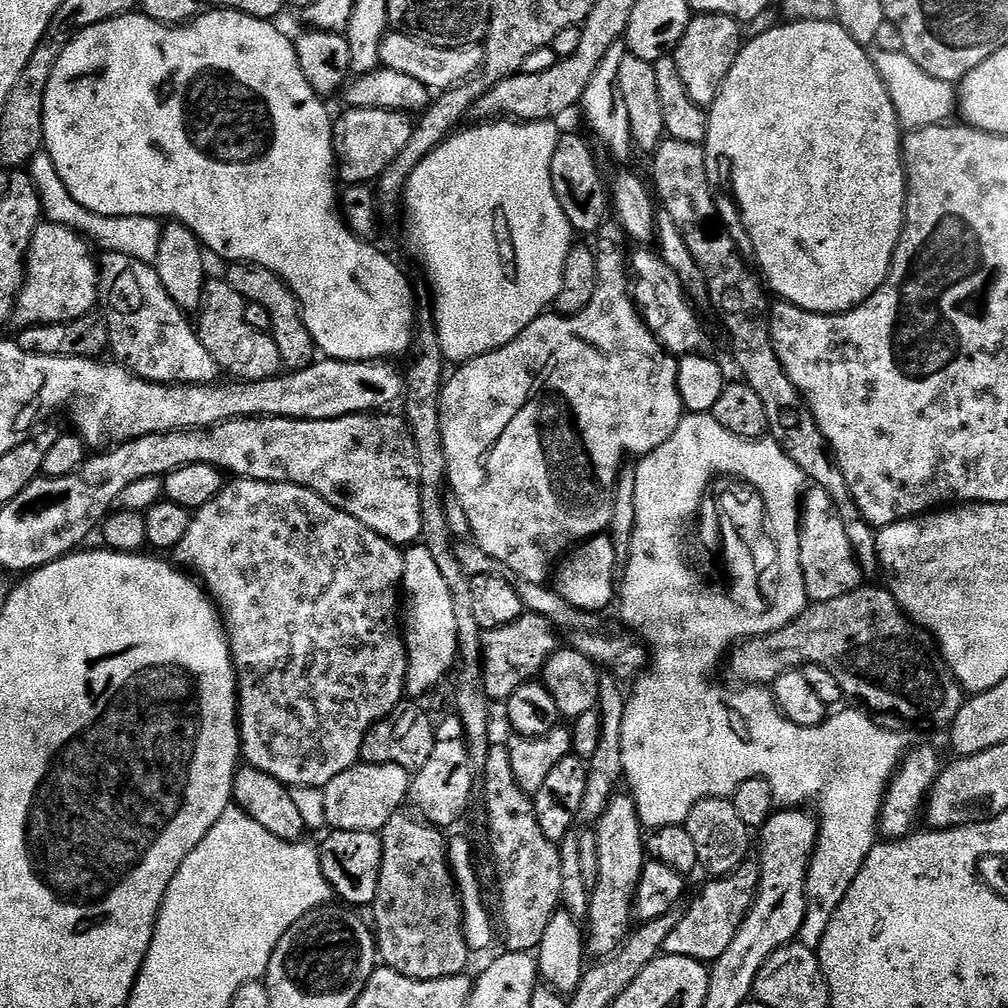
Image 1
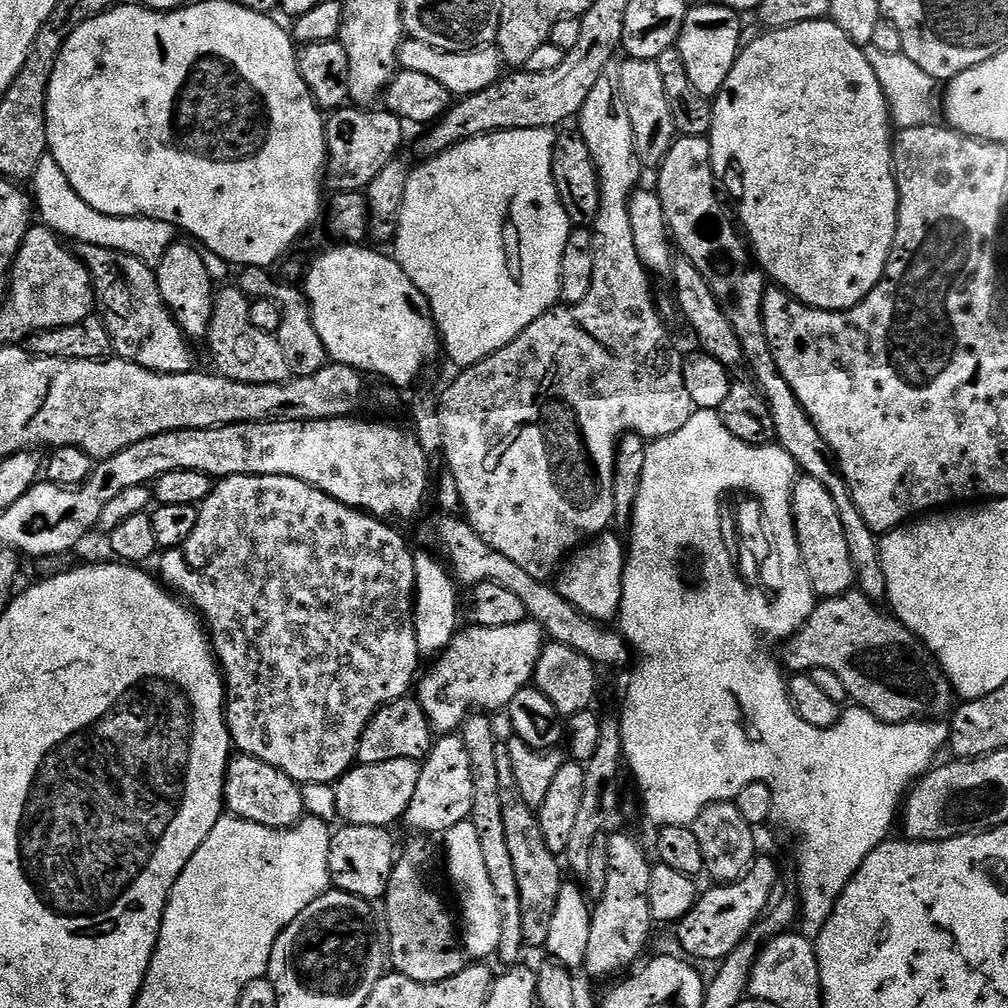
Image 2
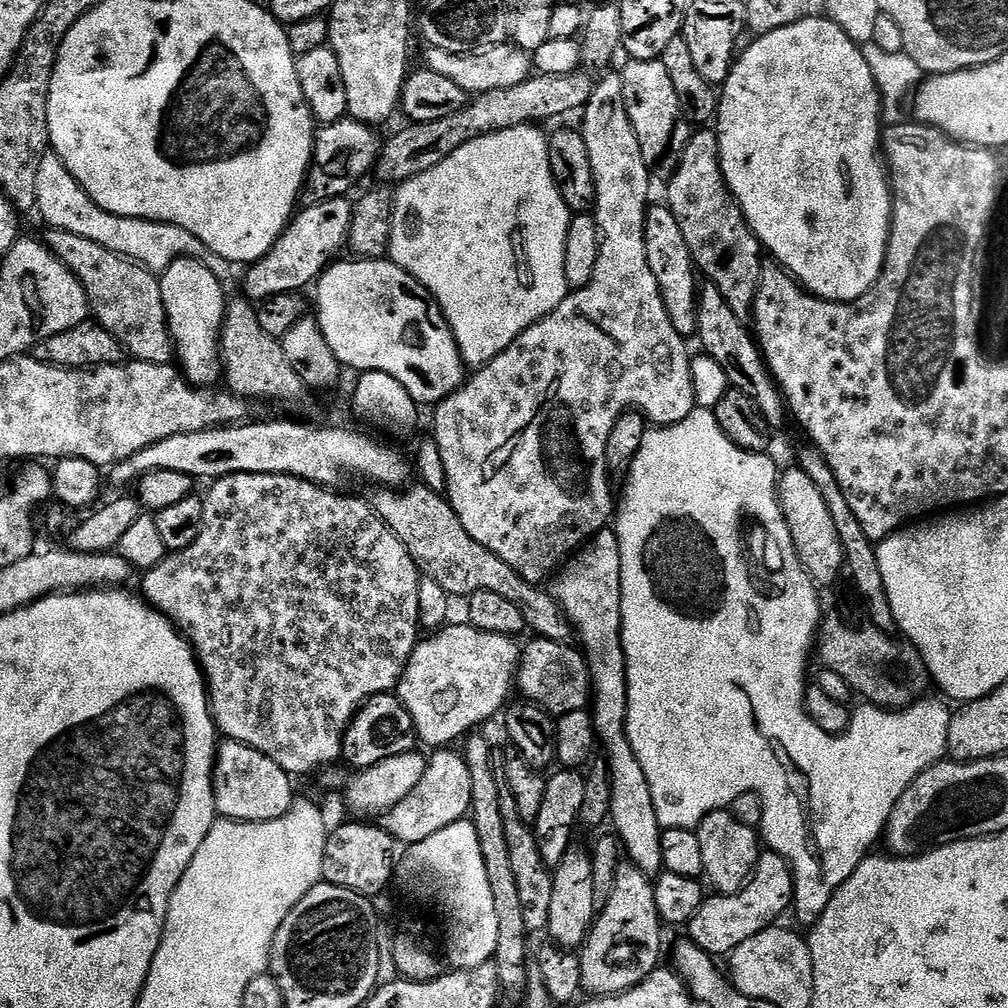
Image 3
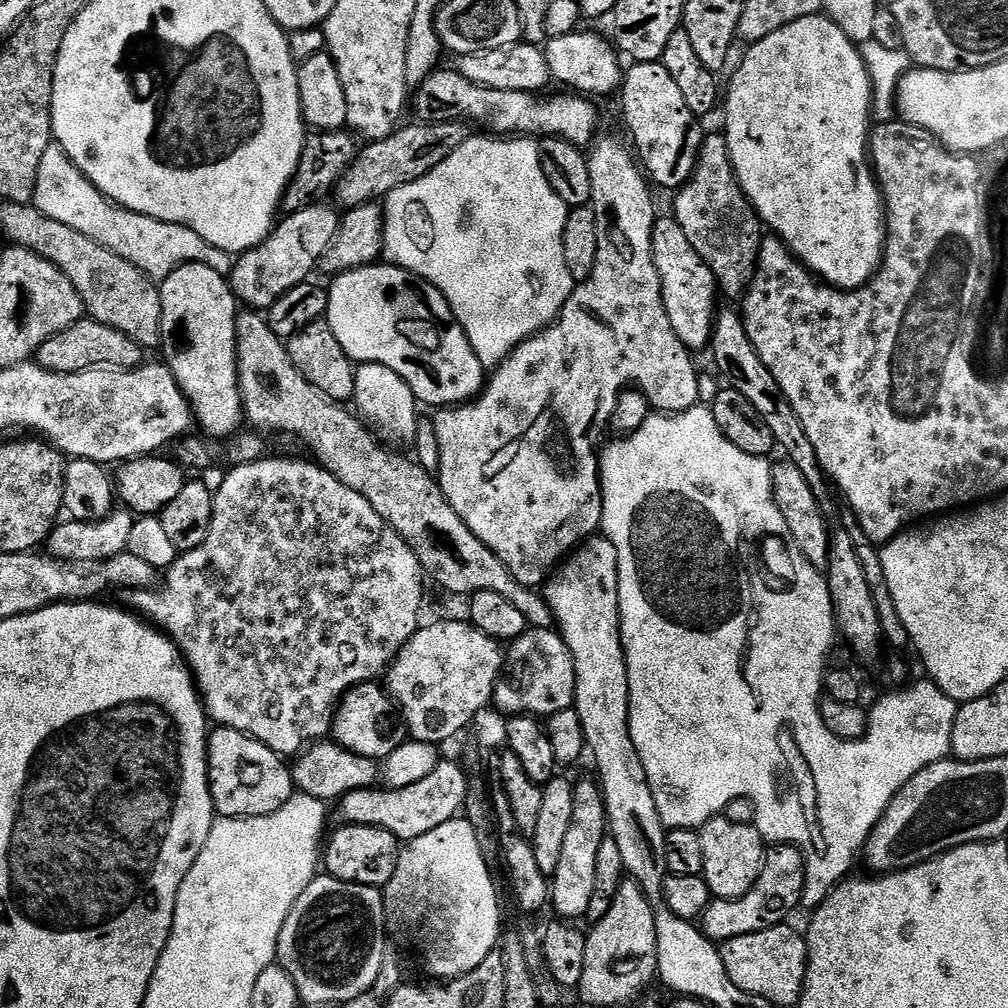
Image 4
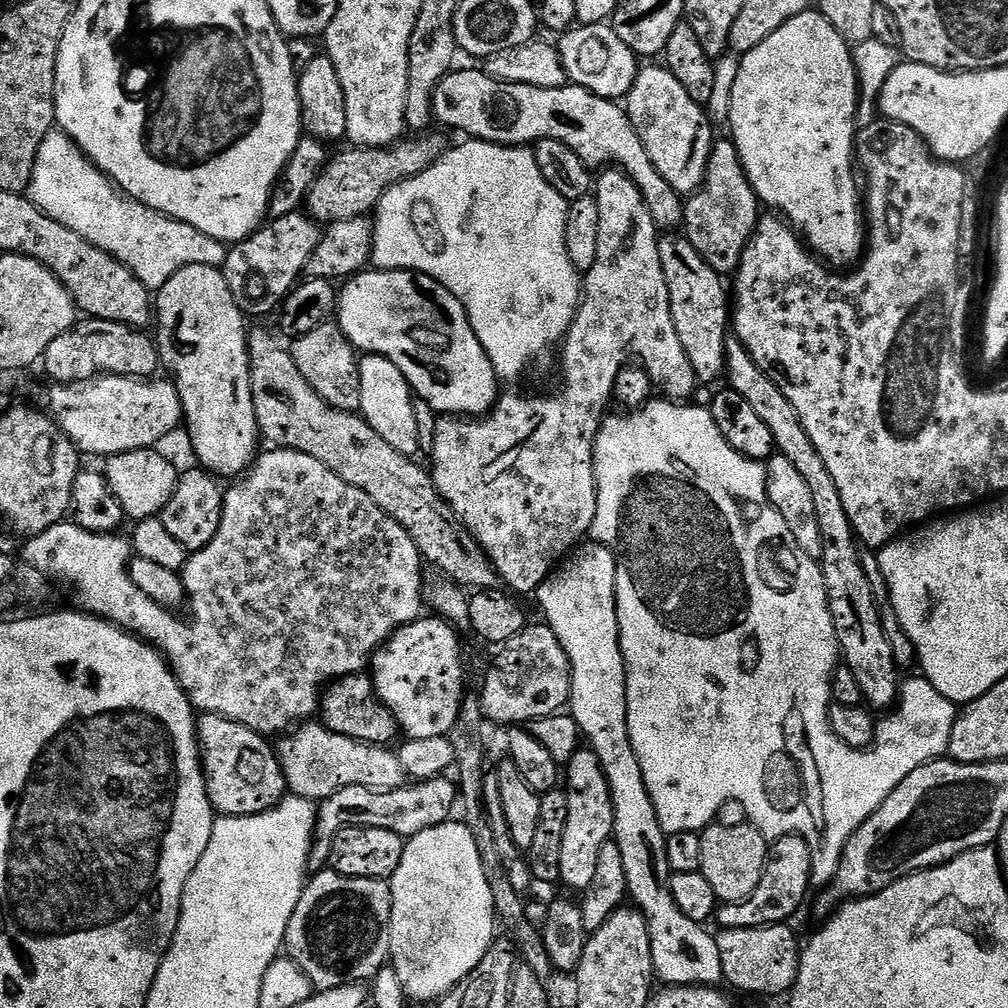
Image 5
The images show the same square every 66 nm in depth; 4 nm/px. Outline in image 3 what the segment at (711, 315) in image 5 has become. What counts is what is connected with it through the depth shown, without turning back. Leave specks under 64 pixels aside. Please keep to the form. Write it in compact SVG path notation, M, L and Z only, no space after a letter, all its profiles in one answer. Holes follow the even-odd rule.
M653 203L649 207L644 223L644 241L650 270L654 270L654 278L658 278L666 314L670 314L670 322L674 322L674 330L678 330L678 334L682 337L695 337L698 322L698 310L696 309L698 269L686 246L686 238L682 238L682 230L678 230L678 222L674 218L674 214L663 203Z

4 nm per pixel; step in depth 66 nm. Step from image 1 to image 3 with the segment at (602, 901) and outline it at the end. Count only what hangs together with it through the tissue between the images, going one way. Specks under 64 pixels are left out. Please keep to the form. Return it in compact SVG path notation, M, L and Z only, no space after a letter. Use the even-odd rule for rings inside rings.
M630 862L620 863L614 890L610 890L610 898L592 921L592 929L579 953L583 991L592 996L617 996L643 982L661 963L660 928L653 877Z

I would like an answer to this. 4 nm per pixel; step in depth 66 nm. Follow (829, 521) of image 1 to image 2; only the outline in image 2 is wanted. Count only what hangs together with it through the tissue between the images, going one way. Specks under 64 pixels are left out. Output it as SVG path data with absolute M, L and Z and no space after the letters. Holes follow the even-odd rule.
M803 474L797 475L792 487L792 521L796 527L800 557L817 597L842 596L853 591L856 575L850 546L846 546L846 530L842 530L838 506L834 506L834 498L830 498L822 482Z

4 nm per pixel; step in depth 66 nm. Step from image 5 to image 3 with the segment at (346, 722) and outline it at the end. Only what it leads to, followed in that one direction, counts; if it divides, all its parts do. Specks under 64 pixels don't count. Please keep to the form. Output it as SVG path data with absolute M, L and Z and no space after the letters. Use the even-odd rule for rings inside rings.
M383 692L371 696L350 722L344 735L345 761L353 764L353 769L363 770L378 762L386 762L386 758L398 758L398 754L415 752L418 748L418 737L414 718L410 718L410 710L401 702L399 696L392 692Z

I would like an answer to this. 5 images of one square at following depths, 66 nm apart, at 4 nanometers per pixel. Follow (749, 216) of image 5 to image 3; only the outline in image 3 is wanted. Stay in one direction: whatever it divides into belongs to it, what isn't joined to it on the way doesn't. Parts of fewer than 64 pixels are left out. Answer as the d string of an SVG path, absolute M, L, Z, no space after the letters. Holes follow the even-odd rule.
M701 127L689 135L680 164L667 184L666 206L674 214L682 238L686 238L692 261L703 275L704 272L708 275L705 276L707 283L718 286L730 310L747 321L752 315L752 304L760 285L762 245L724 181L720 143L711 127Z

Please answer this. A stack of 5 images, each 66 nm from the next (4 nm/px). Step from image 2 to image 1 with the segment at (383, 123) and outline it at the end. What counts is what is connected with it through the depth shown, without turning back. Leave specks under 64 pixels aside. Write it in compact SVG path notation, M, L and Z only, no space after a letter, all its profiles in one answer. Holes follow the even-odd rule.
M345 107L341 116L337 115L334 120L332 133L336 139L336 167L338 176L345 185L349 184L372 184L380 179L380 175L402 154L406 142L410 142L414 120L411 115L395 112L394 110L366 110L365 108Z

